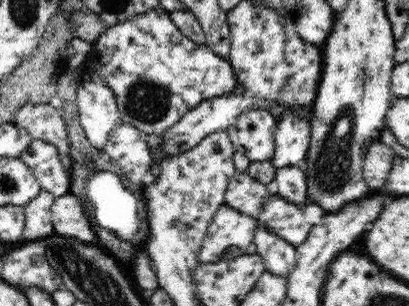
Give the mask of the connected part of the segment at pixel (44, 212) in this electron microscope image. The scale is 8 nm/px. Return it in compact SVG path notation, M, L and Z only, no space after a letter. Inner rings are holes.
M42 190L29 204L26 204L22 242L37 242L55 234L51 216L55 199L55 195Z

